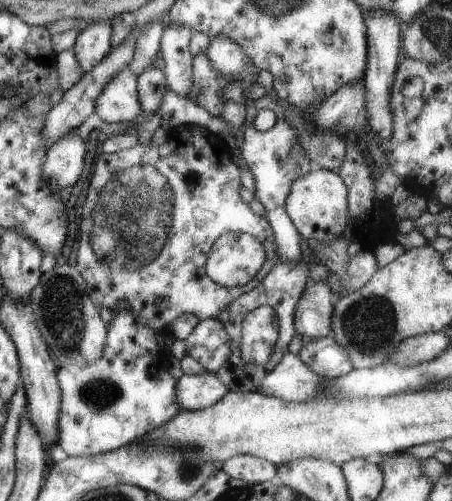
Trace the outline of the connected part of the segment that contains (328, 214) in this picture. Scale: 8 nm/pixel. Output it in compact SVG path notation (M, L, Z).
M313 167L308 174L293 182L285 204L297 231L305 238L330 244L342 236L348 224L348 189L344 179L327 168Z

